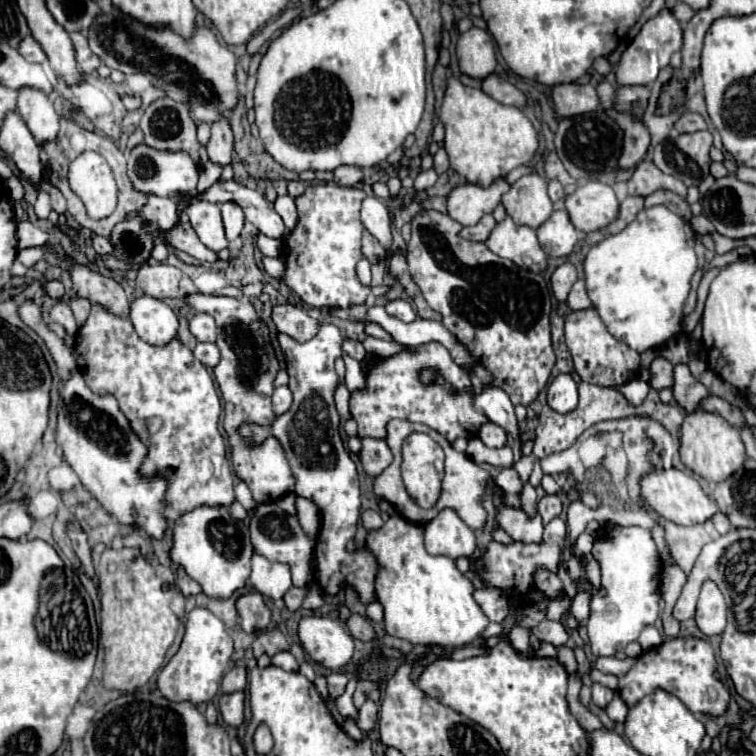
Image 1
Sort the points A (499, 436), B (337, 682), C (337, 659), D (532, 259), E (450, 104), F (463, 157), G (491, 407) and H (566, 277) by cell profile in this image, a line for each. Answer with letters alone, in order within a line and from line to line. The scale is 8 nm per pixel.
A
B
C
D
E F
G
H

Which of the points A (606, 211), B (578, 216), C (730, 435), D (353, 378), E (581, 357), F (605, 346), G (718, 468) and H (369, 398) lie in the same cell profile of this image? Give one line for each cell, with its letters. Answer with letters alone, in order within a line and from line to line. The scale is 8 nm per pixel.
A B
C G
D
E F
H

